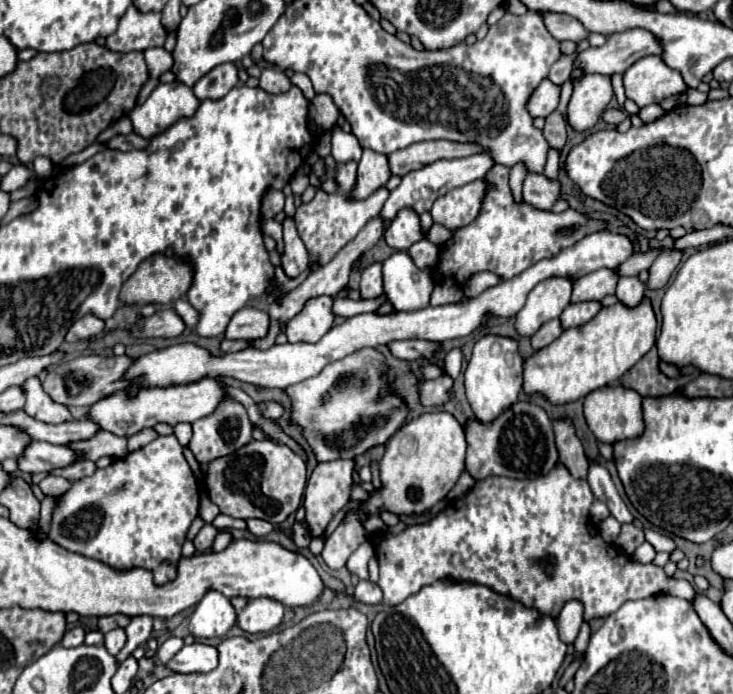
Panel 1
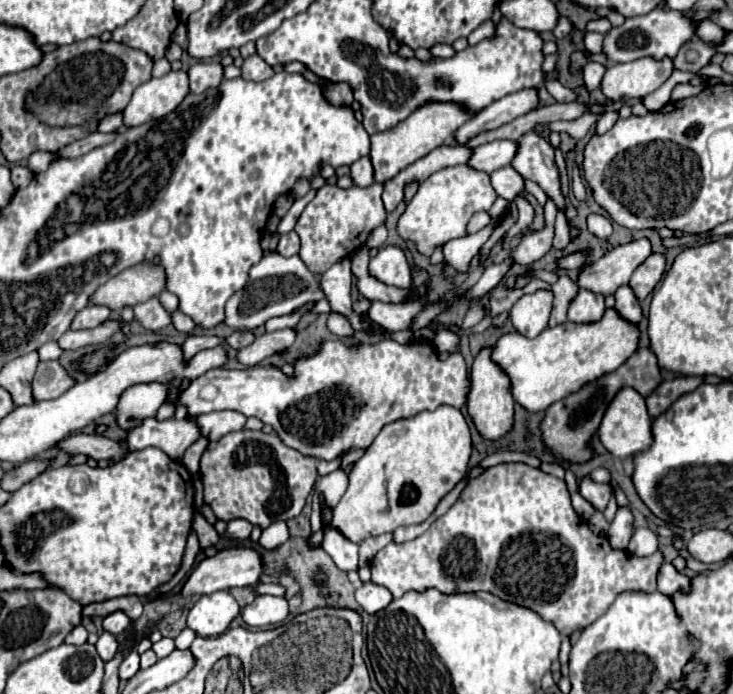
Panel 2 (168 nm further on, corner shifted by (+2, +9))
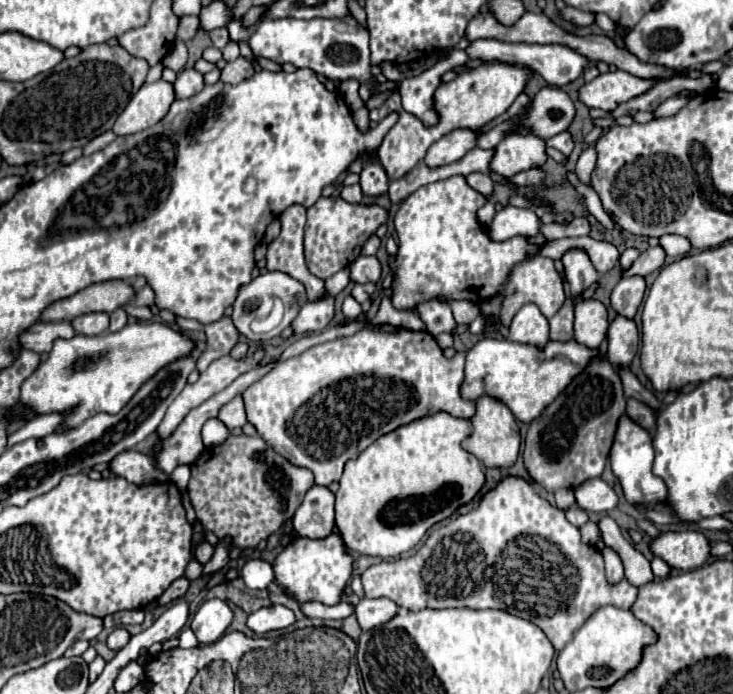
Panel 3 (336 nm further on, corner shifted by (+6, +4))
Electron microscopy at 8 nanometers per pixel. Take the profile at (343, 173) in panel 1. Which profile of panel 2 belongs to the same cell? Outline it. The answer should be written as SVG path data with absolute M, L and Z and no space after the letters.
M365 156L365 158L357 160L357 162L353 162L349 166L349 176L353 178L353 182L357 186L369 186L369 184L373 184L373 168L371 168L369 158Z

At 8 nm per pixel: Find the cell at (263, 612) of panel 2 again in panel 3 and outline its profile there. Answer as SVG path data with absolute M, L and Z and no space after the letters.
M271 605L271 607L263 607L255 613L249 615L249 629L255 631L257 635L263 635L267 631L275 631L275 629L285 629L289 625L293 625L297 619L293 615L291 609L283 607L283 605Z

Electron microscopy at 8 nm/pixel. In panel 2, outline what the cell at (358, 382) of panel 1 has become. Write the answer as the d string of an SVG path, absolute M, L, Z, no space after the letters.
M331 314L329 316L329 320L327 320L327 326L329 326L329 330L333 332L333 334L337 334L339 338L351 338L353 336L353 328L351 328L351 324L349 324L349 320L345 318L345 316L341 316L341 314Z

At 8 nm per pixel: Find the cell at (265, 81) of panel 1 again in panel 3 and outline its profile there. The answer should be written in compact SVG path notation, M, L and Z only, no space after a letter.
M237 57L235 61L229 61L229 63L221 69L221 81L235 85L235 83L239 83L239 81L243 81L243 79L249 79L253 73L255 73L255 71L253 71L253 65L251 65L247 59Z

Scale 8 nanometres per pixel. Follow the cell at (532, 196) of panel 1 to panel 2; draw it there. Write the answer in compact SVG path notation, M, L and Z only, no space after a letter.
M511 166L495 170L491 174L491 184L493 184L495 192L507 200L513 200L515 194L525 192L525 178Z

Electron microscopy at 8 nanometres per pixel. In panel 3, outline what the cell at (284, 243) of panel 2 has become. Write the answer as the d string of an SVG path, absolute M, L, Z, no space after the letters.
M291 205L281 215L281 233L267 247L267 269L289 273L293 279L305 285L309 299L319 299L325 293L325 282L313 277L307 271L303 257L303 227L305 227L305 207Z

